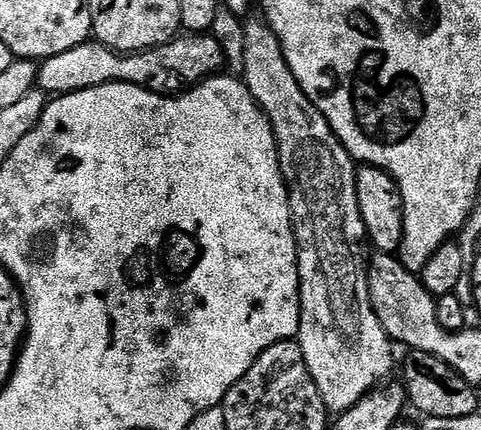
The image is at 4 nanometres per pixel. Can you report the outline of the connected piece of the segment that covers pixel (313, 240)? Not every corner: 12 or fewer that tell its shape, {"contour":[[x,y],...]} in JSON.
{"contour":[[263,17],[242,81],[272,125],[306,368],[329,411],[392,370],[358,166]]}

